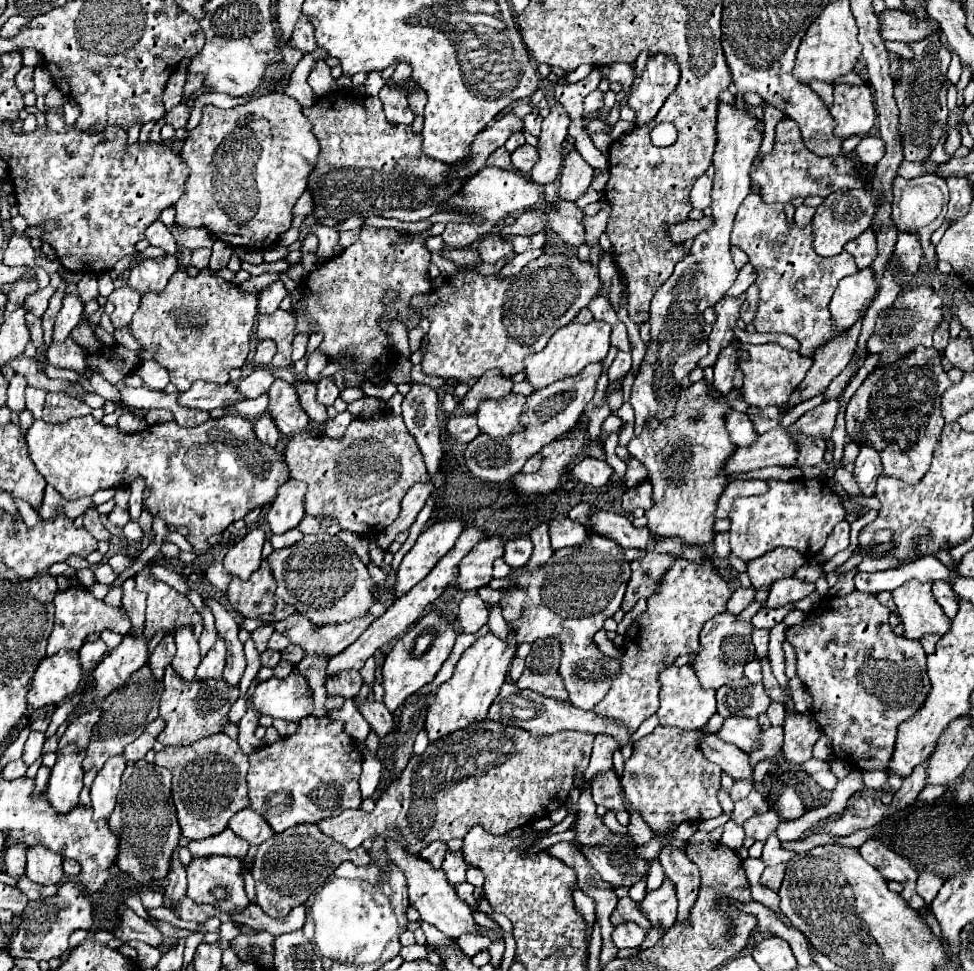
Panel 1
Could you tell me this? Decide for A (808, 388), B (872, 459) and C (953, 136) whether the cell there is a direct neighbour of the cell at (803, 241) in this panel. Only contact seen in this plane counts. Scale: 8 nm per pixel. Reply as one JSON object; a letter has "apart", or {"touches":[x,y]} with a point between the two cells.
{"A":{"touches":[823,343]},"B":"apart","C":"apart"}

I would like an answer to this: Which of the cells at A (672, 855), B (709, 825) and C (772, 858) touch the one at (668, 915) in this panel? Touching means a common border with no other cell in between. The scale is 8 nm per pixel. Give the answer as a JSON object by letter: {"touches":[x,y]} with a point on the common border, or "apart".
{"A":{"touches":[676,895]},"B":"apart","C":"apart"}

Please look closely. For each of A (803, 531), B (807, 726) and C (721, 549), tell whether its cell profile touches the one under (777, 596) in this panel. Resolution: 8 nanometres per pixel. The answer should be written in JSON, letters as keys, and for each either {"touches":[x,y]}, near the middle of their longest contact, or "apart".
{"A":"apart","B":"apart","C":"apart"}

